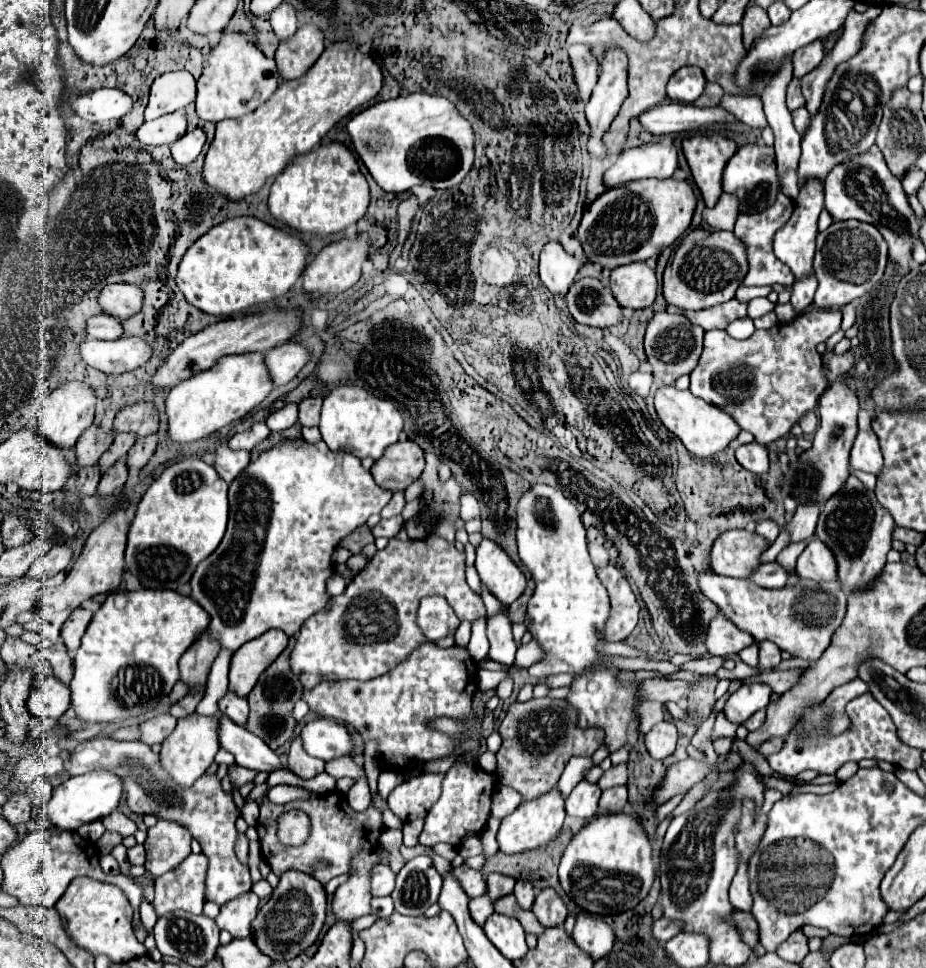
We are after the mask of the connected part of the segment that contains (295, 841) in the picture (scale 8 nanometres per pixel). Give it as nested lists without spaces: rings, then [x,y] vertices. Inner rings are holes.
[[[289,810],[289,814],[281,814],[277,822],[277,838],[283,846],[301,846],[311,832],[311,822],[307,814],[301,810]]]

